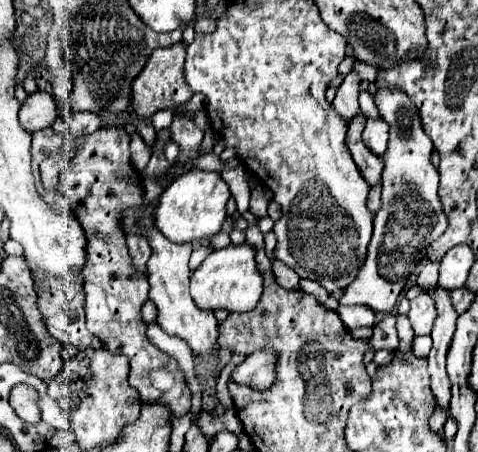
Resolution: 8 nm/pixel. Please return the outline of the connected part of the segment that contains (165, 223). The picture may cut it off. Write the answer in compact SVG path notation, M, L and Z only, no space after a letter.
M192 169L176 177L162 193L156 207L156 227L174 243L192 243L202 237L212 237L220 231L226 215L230 189L218 171Z

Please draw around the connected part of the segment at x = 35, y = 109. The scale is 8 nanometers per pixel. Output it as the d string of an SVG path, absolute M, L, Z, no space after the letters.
M34 91L26 97L20 107L20 123L26 131L38 131L50 127L56 119L56 105L54 97L44 91Z

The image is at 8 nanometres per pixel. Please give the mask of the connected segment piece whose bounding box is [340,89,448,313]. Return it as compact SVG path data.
M380 89L374 97L378 111L382 113L382 119L390 125L390 141L388 141L388 151L384 153L384 171L382 171L382 207L374 215L374 229L372 229L372 243L368 245L368 259L364 261L364 267L356 273L356 279L344 289L344 295L340 297L340 305L364 305L370 307L376 313L388 313L394 309L398 295L402 293L408 275L414 271L416 263L426 255L428 245L438 239L446 227L446 215L442 213L442 205L438 199L438 171L430 163L430 153L432 153L432 141L424 133L420 125L420 117L416 113L414 103L404 95L402 91L390 91L390 89Z

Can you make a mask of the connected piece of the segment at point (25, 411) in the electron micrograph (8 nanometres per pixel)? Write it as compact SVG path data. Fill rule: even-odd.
M16 385L10 393L10 405L14 407L16 415L26 423L38 423L40 421L40 409L38 409L38 391L30 385Z

